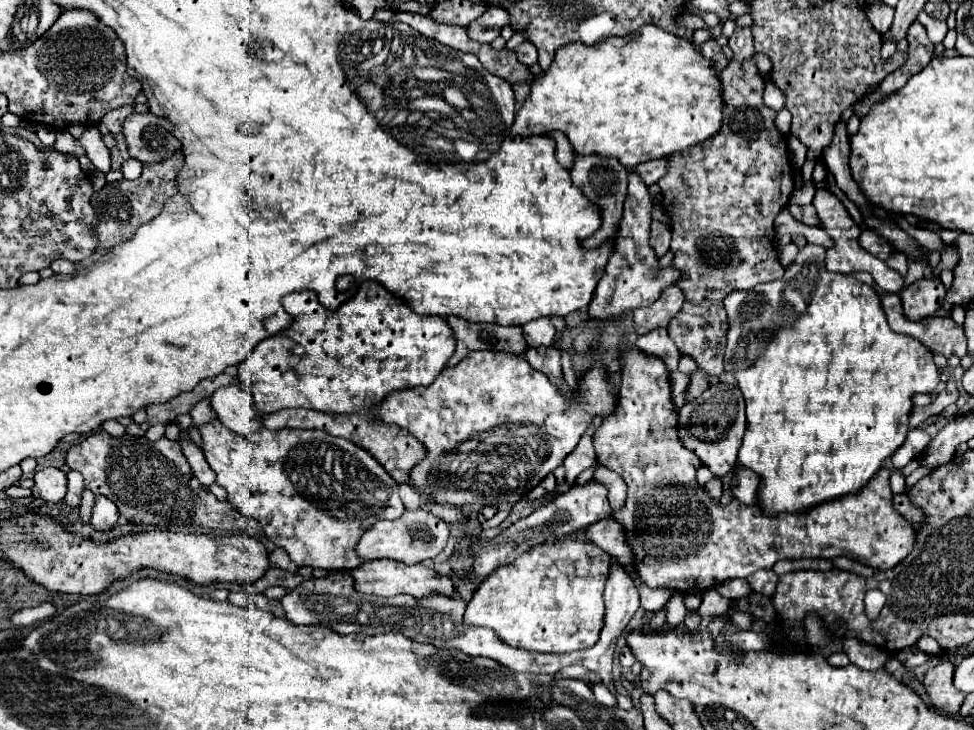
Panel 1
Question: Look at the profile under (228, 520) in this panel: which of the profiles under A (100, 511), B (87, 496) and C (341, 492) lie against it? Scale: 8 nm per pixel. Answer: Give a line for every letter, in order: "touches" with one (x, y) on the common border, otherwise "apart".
A: touches (113, 503)
B: touches (91, 491)
C: touches (237, 509)

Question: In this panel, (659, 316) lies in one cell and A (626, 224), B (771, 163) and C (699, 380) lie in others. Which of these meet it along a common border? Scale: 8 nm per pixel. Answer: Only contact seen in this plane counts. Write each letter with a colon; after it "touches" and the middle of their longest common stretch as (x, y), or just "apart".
A: touches (654, 300)
B: touches (681, 305)
C: apart

